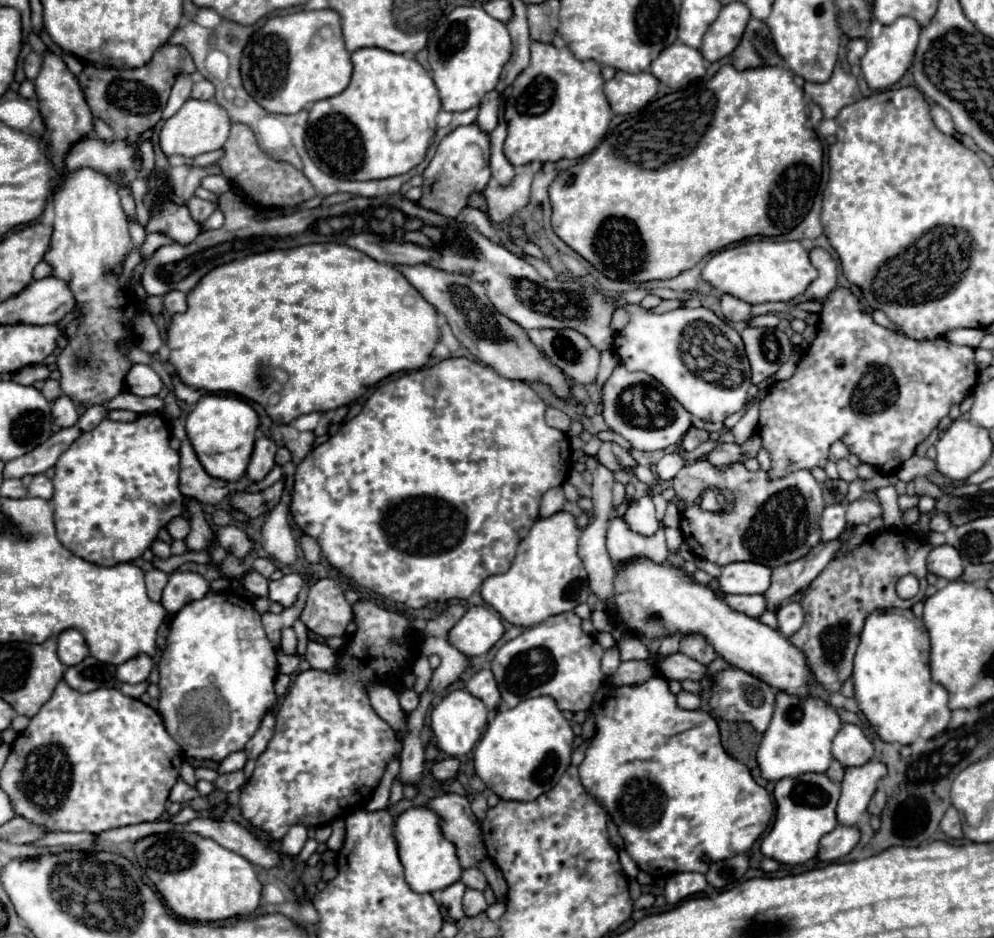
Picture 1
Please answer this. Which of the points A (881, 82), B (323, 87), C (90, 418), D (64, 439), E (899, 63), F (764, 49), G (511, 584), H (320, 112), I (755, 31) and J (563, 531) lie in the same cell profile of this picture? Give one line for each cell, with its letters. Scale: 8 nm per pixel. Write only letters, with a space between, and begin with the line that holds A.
A E
B
C
D
F I
G J
H

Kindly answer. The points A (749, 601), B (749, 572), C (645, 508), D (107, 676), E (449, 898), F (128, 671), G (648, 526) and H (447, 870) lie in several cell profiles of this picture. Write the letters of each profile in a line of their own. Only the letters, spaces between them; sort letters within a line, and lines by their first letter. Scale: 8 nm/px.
A
B
C G
D
E
F
H

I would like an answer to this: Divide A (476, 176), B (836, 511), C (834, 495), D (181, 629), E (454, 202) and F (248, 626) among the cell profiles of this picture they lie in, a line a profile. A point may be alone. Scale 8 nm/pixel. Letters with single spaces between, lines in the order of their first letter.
A E
B
C
D F

